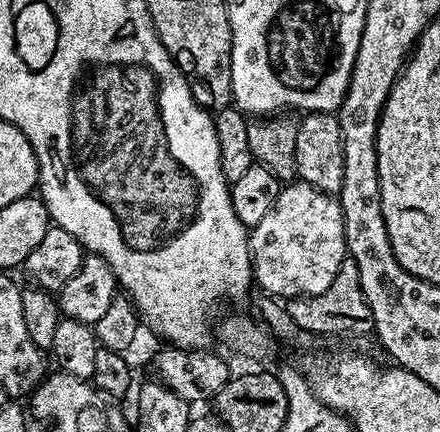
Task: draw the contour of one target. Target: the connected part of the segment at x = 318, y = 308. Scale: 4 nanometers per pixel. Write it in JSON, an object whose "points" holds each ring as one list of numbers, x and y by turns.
{"points":[[348,258,340,266,336,278,332,278,332,286,324,290,324,294,290,298,285,301,284,307,288,318,292,318,292,322,296,322,296,326,300,326,300,330,311,337,362,336,374,327,372,310,368,310,368,302,360,286,360,270,356,270,356,262]]}

